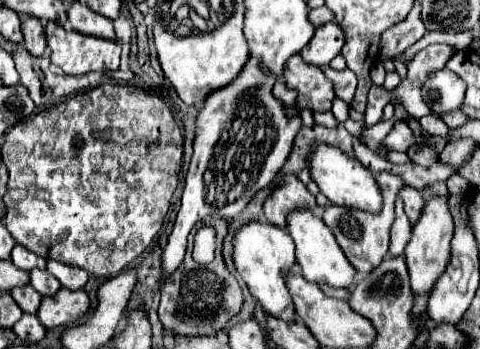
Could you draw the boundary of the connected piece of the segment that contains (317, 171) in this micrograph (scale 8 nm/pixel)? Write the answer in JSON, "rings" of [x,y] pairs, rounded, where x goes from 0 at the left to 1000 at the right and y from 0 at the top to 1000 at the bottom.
{"rings":[[[654,410],[650,444],[646,444],[646,496],[650,496],[650,513],[663,524],[667,547],[696,587],[754,599],[771,610],[796,605],[796,553],[792,553],[792,530],[779,513],[779,501],[750,461],[717,444],[708,427],[675,415],[675,410]]]}

